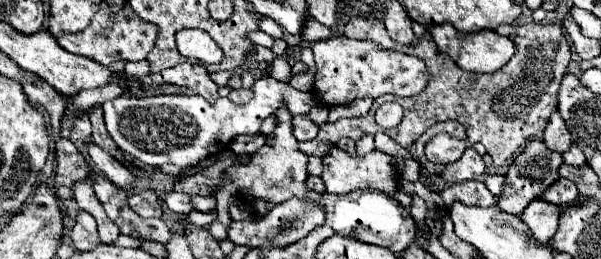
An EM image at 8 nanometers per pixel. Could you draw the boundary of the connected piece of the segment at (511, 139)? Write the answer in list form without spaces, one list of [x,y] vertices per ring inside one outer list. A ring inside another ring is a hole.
[[[352,17],[346,27],[344,35],[352,39],[370,39],[386,49],[396,49],[410,53],[422,61],[426,61],[430,81],[428,87],[414,97],[394,97],[394,95],[382,95],[380,99],[374,101],[372,109],[368,115],[358,117],[358,119],[338,119],[336,123],[326,123],[320,125],[316,139],[298,143],[298,149],[304,151],[306,155],[316,155],[324,157],[332,145],[336,145],[342,137],[350,137],[358,141],[362,133],[378,133],[380,125],[374,121],[374,113],[384,101],[398,101],[404,107],[404,117],[398,127],[388,129],[386,133],[400,143],[404,149],[412,149],[414,141],[434,123],[438,121],[458,121],[464,125],[468,133],[468,145],[474,145],[480,141],[486,151],[492,155],[494,165],[506,165],[508,159],[516,153],[520,153],[526,147],[526,141],[540,135],[542,129],[546,127],[550,113],[558,107],[558,87],[560,81],[566,73],[568,61],[570,61],[570,45],[568,45],[568,35],[564,33],[560,23],[552,25],[540,25],[540,23],[526,23],[520,25],[514,37],[516,53],[514,57],[496,73],[490,75],[476,75],[462,71],[444,55],[436,43],[430,37],[420,37],[414,45],[400,45],[394,43],[382,23],[378,23],[374,17]]]

